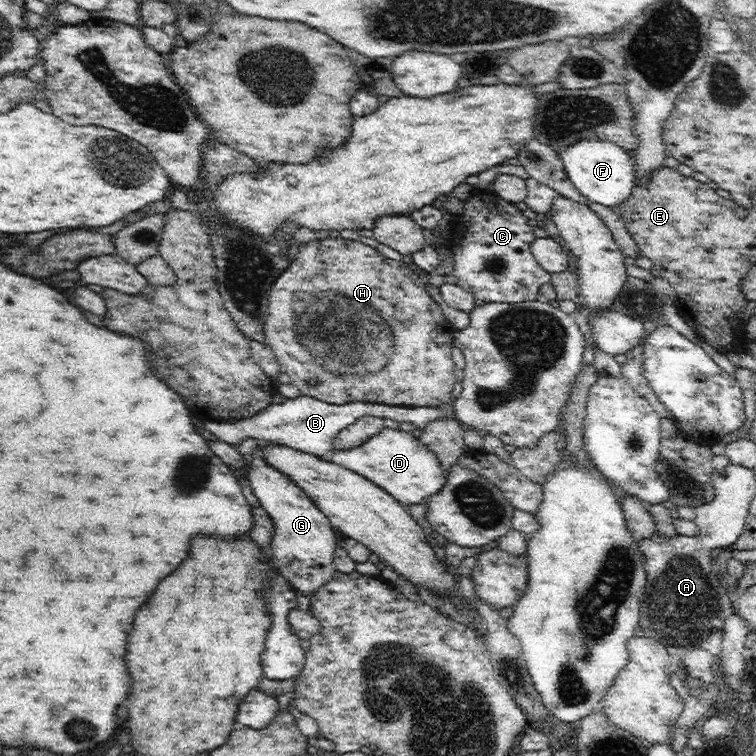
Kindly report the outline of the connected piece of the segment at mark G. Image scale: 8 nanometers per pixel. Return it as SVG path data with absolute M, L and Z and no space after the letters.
M258 441L258 447L252 452L252 464L246 472L248 482L253 493L260 501L264 510L268 511L269 518L273 522L272 537L269 538L269 549L271 561L274 561L275 569L280 573L293 587L301 591L306 597L310 598L316 593L323 584L332 580L335 571L335 548L336 536L334 527L329 523L328 517L313 503L308 495L288 475L281 474L278 470L273 470L270 464L266 464L260 455L259 448L268 445L269 441Z

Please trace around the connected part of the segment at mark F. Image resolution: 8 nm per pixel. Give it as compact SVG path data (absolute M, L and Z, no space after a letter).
M584 139L582 144L573 144L558 155L564 163L568 178L582 195L598 204L615 209L627 200L635 187L633 164L629 154L630 152L620 145L605 140Z

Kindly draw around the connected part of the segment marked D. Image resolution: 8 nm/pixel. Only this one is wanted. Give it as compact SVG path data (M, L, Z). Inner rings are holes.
M406 426L398 429L384 427L360 446L337 450L331 461L381 486L403 505L423 503L426 497L436 494L447 481L446 472L436 454L419 442L417 433Z

